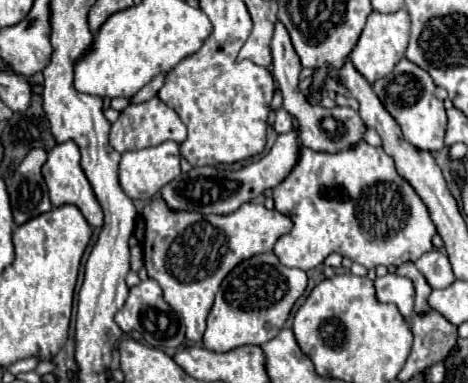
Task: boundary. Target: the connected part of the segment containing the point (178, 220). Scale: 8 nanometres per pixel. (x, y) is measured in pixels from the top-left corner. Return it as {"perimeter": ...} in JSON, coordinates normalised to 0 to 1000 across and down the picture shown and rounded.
{"perimeter":[[[323,522],[306,554],[310,621],[306,621],[306,684],[318,726],[335,731],[348,752],[348,773],[374,815],[395,836],[400,888],[421,898],[438,867],[438,836],[455,778],[476,726],[519,679],[583,658],[588,632],[622,606],[626,580],[613,559],[571,548],[562,533],[528,527],[511,548],[485,564],[425,559],[370,548],[353,522]]]}

